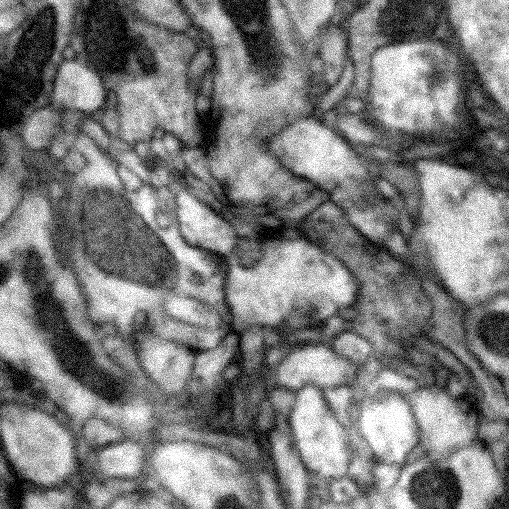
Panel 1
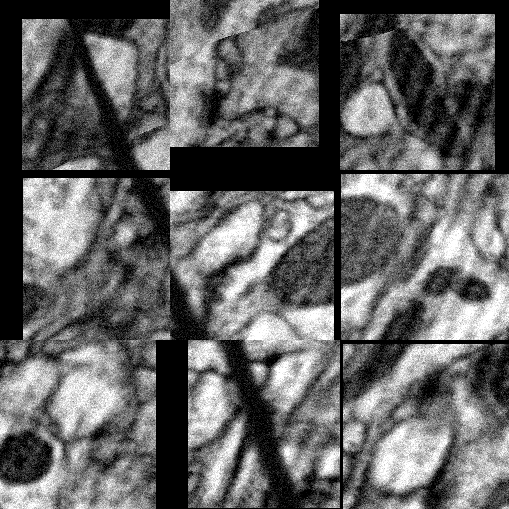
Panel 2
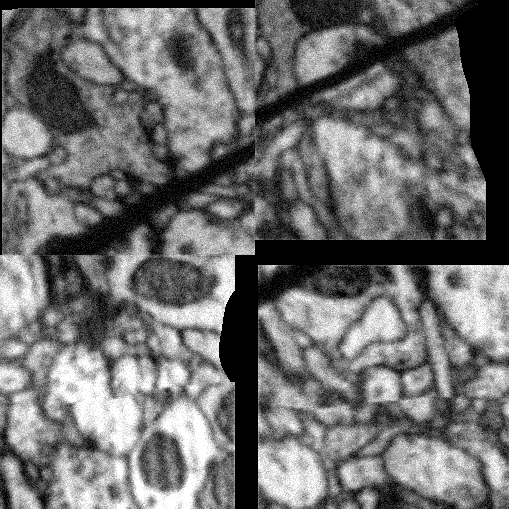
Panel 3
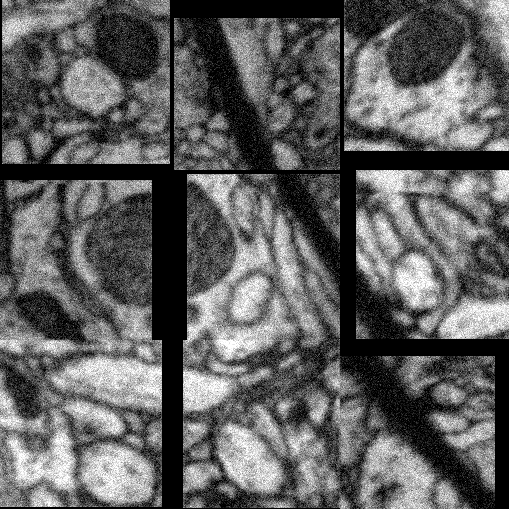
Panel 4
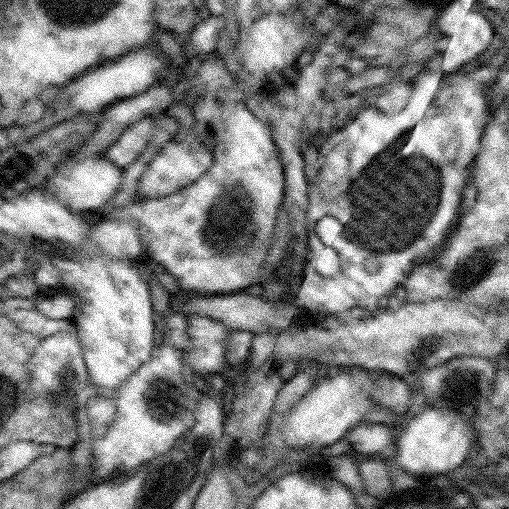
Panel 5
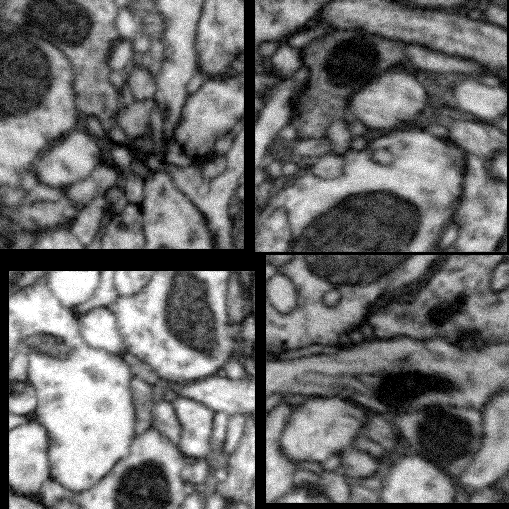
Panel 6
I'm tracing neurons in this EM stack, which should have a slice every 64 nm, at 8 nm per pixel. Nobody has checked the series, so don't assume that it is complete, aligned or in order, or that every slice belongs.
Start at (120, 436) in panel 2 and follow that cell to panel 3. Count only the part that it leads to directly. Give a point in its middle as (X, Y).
(73, 438)

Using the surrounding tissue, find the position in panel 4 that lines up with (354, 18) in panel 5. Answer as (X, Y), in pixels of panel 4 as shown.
(197, 89)

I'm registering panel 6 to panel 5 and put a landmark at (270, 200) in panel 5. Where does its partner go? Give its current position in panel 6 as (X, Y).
(218, 287)

